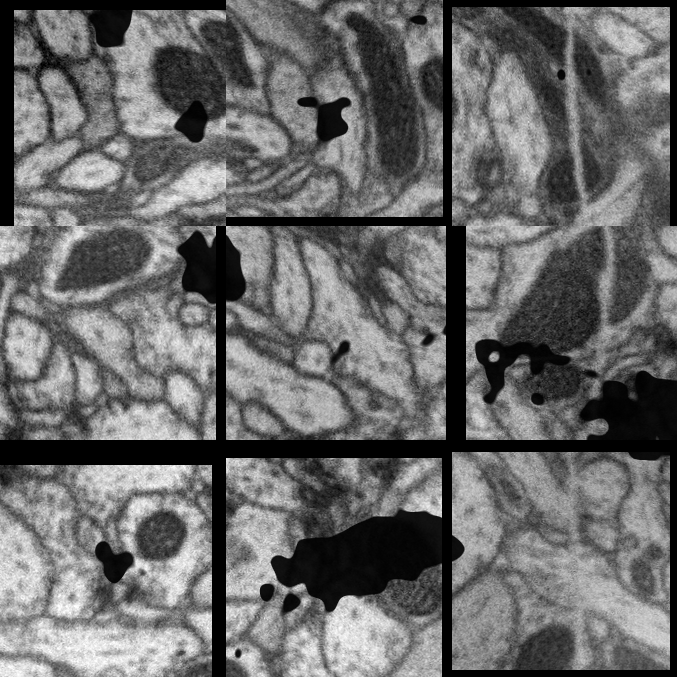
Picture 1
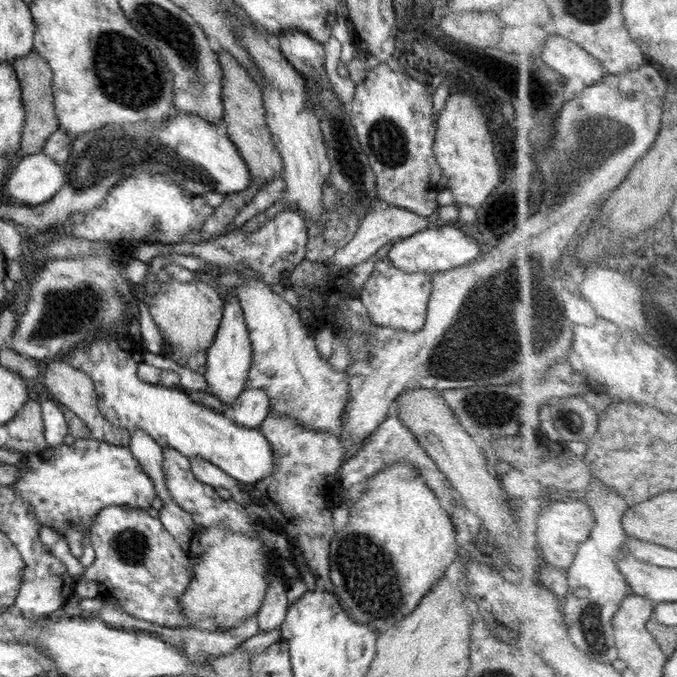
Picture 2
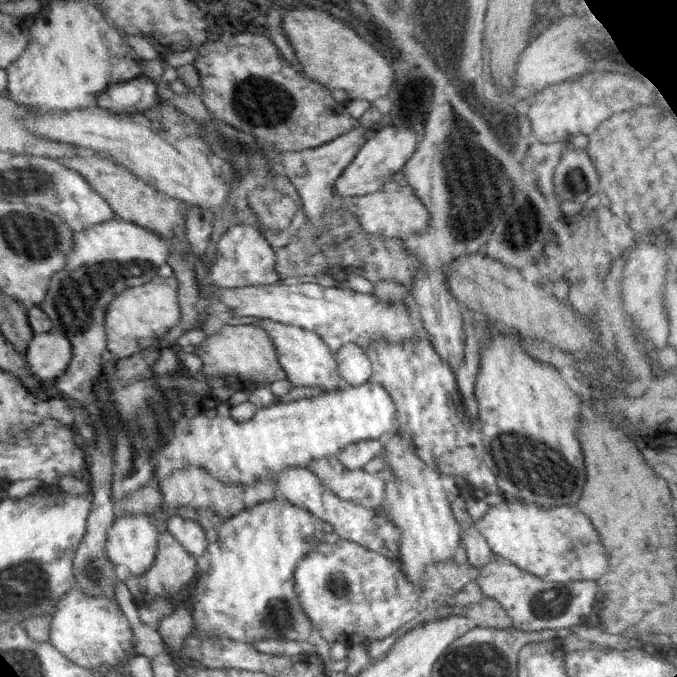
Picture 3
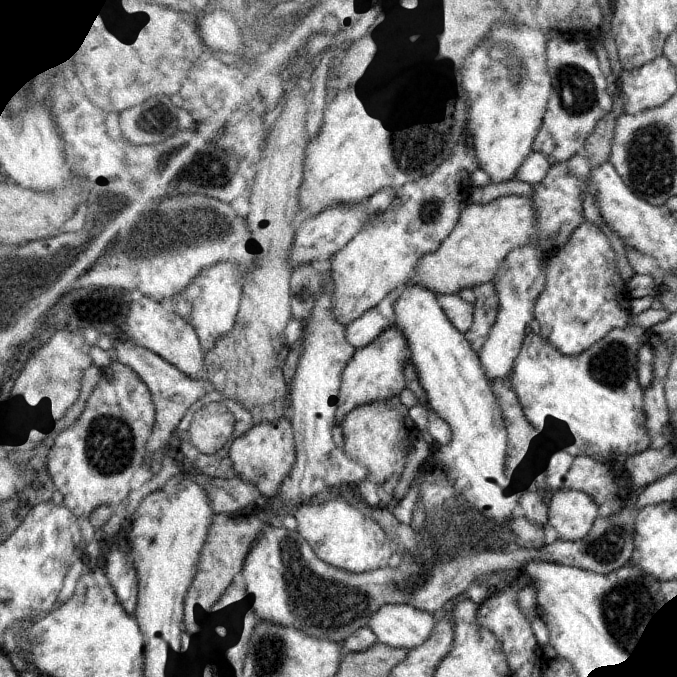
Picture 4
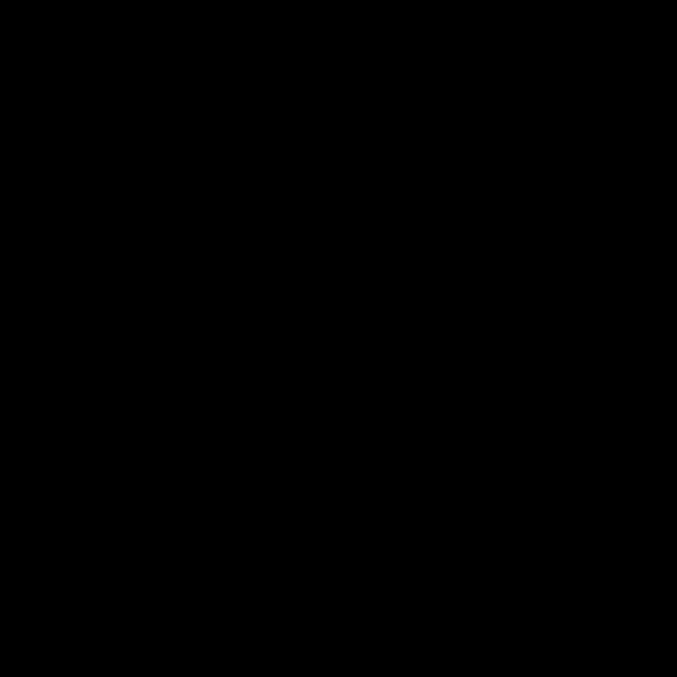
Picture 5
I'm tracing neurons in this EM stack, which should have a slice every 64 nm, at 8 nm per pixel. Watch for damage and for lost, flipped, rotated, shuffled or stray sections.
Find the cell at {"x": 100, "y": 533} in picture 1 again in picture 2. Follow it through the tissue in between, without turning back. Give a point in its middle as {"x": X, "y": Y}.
{"x": 55, "y": 541}

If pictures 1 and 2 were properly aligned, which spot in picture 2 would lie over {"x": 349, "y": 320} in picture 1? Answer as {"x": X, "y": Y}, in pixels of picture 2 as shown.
{"x": 290, "y": 365}

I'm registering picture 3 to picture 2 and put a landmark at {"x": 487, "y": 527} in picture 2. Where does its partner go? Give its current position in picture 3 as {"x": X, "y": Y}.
{"x": 587, "y": 359}

